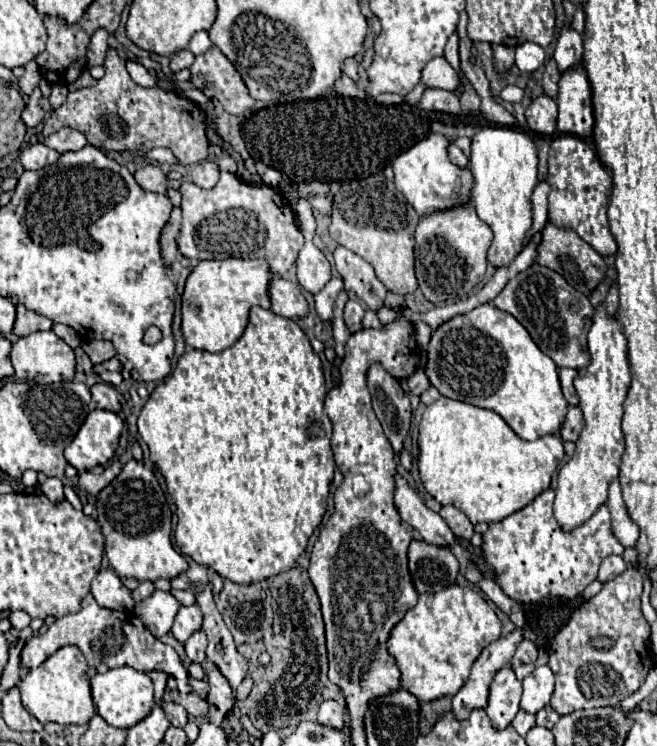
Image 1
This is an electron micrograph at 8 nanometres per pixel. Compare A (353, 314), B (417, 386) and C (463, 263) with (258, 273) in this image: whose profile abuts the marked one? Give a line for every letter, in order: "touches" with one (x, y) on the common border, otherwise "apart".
A: apart
B: apart
C: apart

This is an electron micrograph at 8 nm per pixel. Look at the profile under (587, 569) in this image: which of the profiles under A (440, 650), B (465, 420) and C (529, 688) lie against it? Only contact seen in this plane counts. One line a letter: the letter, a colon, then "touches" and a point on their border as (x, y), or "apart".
A: apart
B: touches (520, 508)
C: apart

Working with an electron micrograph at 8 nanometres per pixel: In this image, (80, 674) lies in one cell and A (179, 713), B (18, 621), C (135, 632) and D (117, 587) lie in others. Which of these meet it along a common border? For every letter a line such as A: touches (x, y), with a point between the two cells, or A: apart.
A: apart
B: apart
C: touches (63, 647)
D: apart

